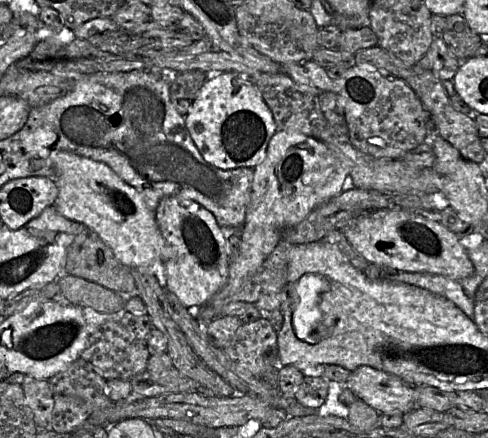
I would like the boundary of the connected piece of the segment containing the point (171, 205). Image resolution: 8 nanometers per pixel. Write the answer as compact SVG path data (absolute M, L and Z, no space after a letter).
M180 197L163 198L154 213L159 231L171 247L171 251L165 251L163 263L166 290L172 292L189 311L207 305L228 279L230 256L226 231L203 206Z

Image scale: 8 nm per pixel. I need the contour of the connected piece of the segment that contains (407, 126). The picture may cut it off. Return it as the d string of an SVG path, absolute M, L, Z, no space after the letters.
M313 61L281 65L281 72L296 84L312 86L321 92L339 94L345 102L346 125L349 141L359 152L378 159L401 159L408 152L424 144L428 135L429 112L411 86L404 80L393 76L370 64L352 65L340 79L332 79L324 68Z

